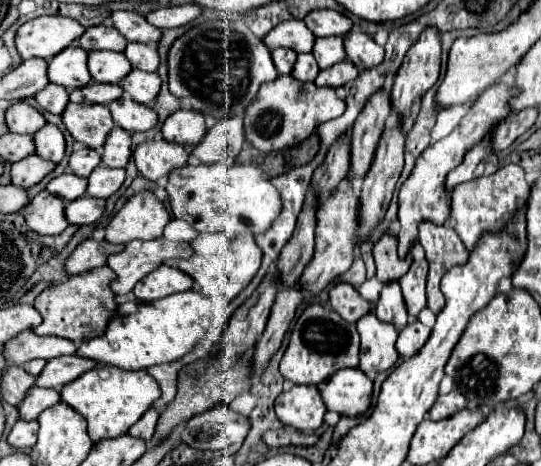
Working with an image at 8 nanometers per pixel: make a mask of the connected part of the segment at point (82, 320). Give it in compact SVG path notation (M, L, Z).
M100 267L98 271L70 277L66 283L42 291L34 301L34 307L42 313L44 319L42 325L34 329L36 335L56 335L70 339L74 343L82 343L86 339L104 335L108 321L116 315L118 309L116 295L110 289L112 281L114 281L114 271L110 267Z

